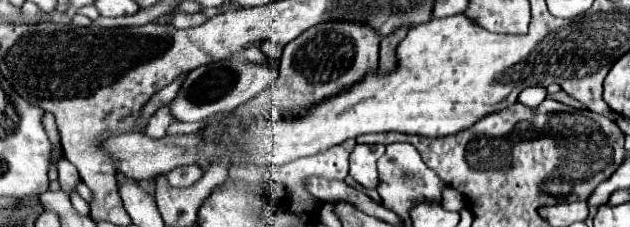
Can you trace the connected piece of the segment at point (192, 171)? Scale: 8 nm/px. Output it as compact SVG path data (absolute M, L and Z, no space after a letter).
M198 165L178 167L178 169L172 169L172 171L168 173L168 181L170 181L170 185L174 185L174 187L190 187L190 185L194 185L202 175L204 175L204 171L202 171L202 167L198 167Z

